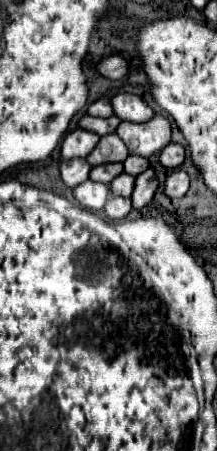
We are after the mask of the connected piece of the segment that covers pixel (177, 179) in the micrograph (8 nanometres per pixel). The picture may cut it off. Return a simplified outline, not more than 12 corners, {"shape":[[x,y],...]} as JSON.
{"shape":[[183,170],[169,172],[163,186],[165,196],[181,198],[189,190]]}

